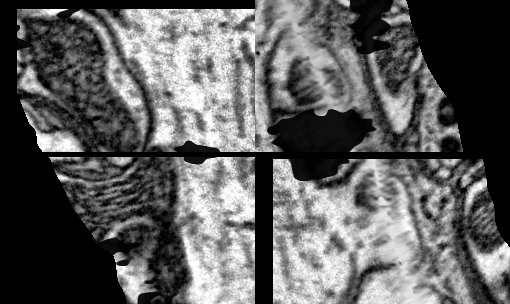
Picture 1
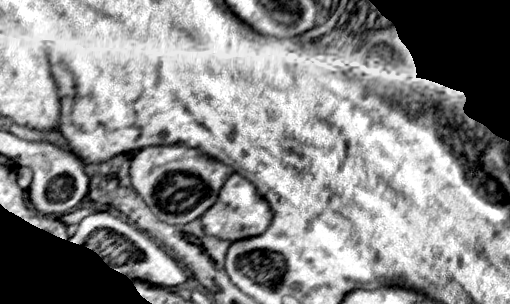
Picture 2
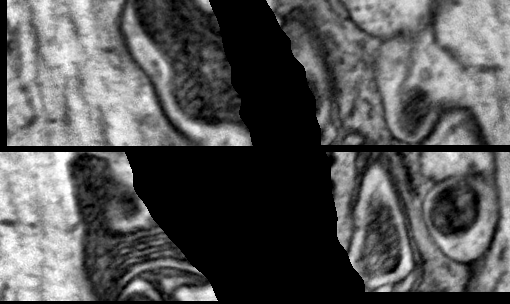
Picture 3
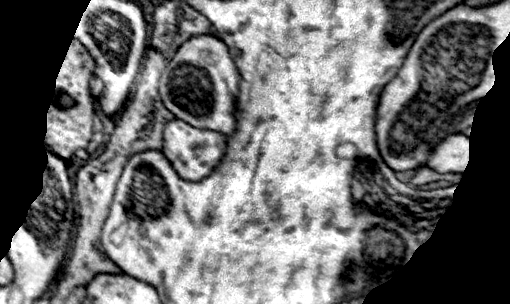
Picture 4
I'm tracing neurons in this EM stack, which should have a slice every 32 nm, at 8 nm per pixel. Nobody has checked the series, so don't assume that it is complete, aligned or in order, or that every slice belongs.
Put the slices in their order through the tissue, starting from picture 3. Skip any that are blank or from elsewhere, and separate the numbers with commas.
3, 1, 2, 4

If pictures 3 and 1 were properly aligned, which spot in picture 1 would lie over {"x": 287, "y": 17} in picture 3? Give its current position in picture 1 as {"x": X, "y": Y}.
{"x": 505, "y": 299}

